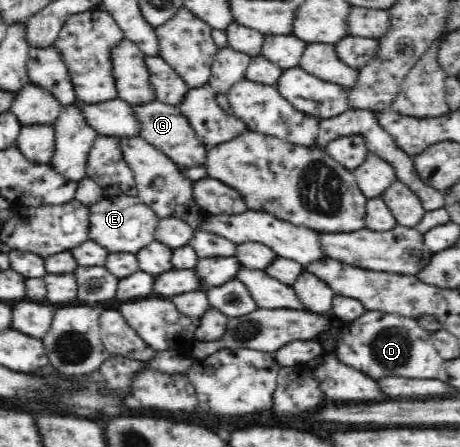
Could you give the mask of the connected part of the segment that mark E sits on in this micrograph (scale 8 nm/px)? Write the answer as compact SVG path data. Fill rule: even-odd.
M118 195L117 197L104 198L92 204L88 212L88 239L98 243L108 251L108 254L137 252L155 240L155 232L159 216L138 196Z

